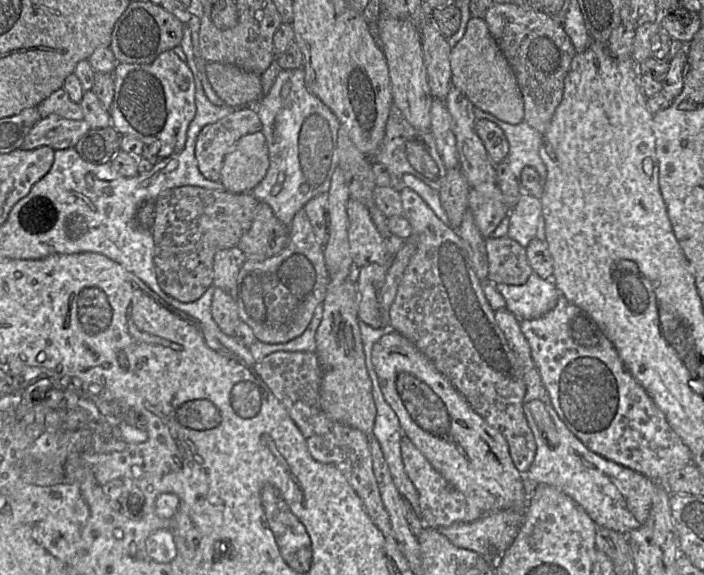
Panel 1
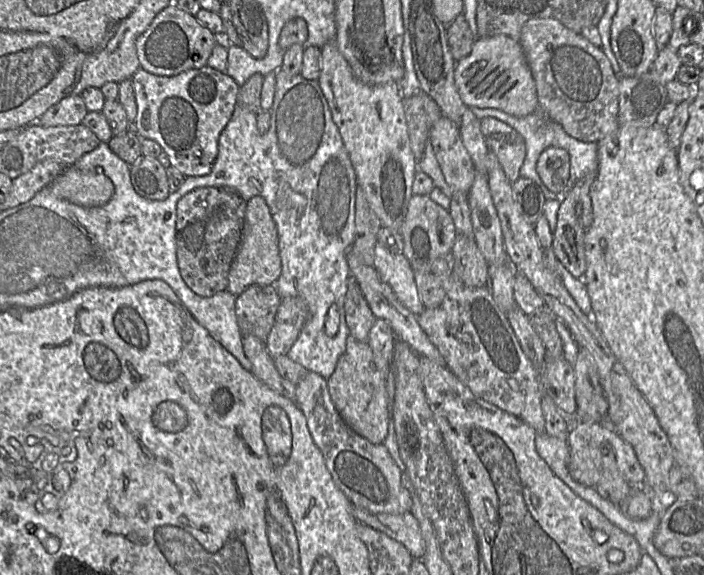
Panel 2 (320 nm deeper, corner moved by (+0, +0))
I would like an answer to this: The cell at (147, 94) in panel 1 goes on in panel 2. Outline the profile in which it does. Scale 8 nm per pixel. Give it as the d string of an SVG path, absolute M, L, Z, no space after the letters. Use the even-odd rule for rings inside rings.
M205 66L176 76L158 76L139 68L131 78L137 115L132 127L141 138L157 142L168 155L171 166L186 177L204 176L211 172L218 155L218 140L231 119L237 104L239 85L226 73Z

